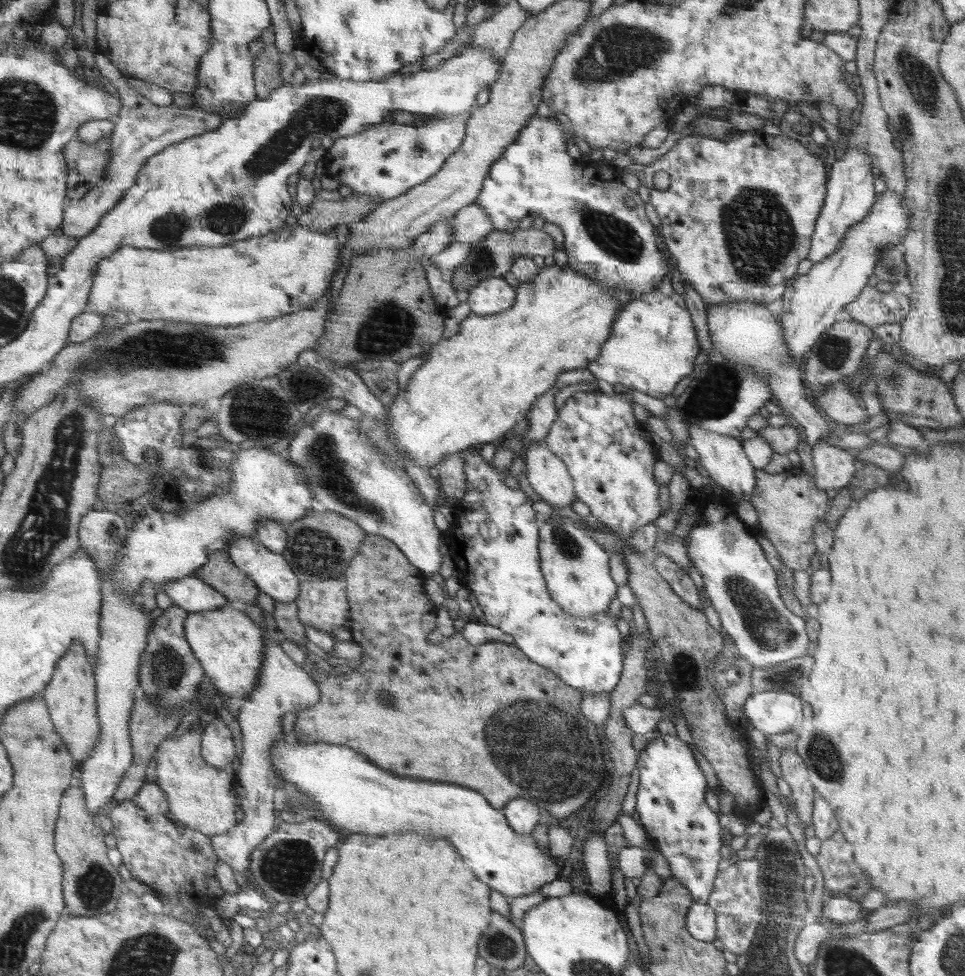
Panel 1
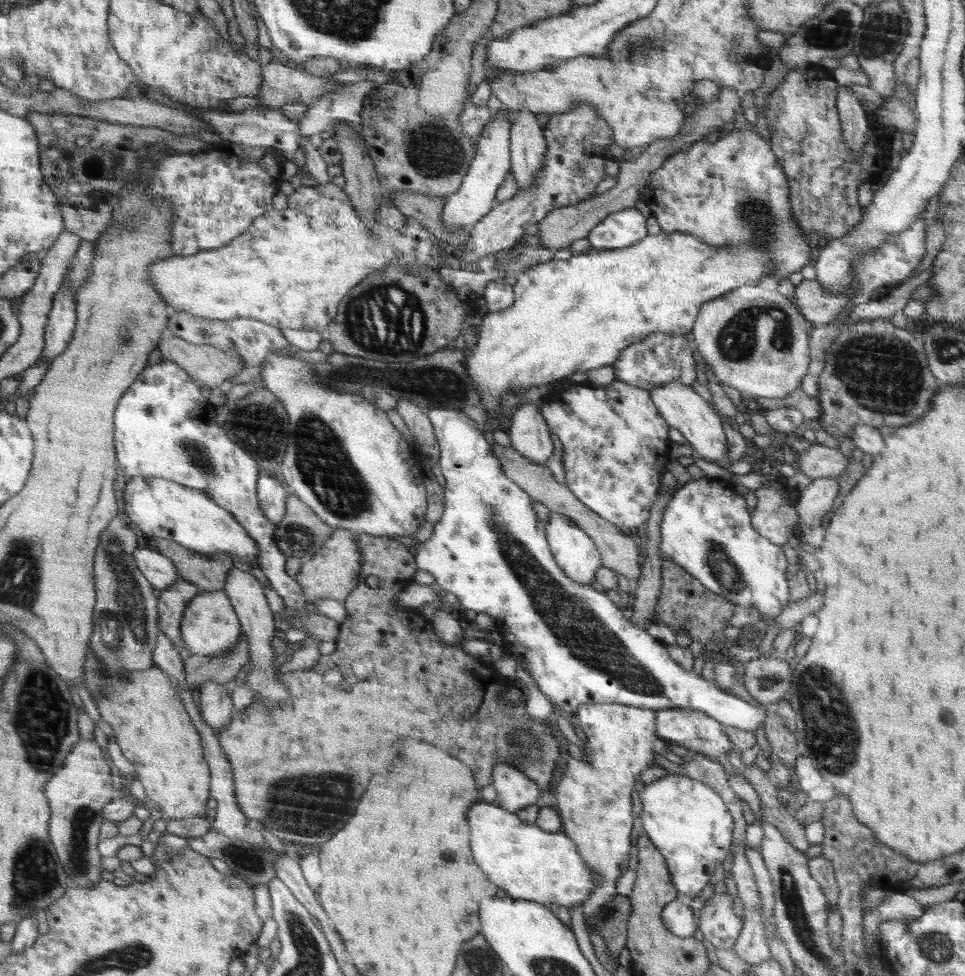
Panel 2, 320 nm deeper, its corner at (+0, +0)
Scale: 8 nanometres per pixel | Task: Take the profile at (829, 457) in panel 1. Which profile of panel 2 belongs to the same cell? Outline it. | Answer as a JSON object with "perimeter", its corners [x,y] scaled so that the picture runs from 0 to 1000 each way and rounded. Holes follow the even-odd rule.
{"perimeter":[[[866,489],[847,490],[828,504],[827,525],[831,538],[850,540],[856,536],[856,529],[862,525],[864,512],[870,504]]]}

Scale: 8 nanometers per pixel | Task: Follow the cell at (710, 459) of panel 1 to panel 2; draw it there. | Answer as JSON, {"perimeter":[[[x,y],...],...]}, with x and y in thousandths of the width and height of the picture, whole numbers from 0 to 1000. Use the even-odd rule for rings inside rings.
{"perimeter":[[[693,391],[690,394],[681,395],[674,399],[677,412],[684,421],[686,428],[694,433],[695,438],[702,439],[715,453],[719,465],[730,469],[733,472],[753,475],[754,452],[748,440],[748,432],[744,424],[734,416],[734,412],[727,406],[723,406],[715,394],[706,391]]]}

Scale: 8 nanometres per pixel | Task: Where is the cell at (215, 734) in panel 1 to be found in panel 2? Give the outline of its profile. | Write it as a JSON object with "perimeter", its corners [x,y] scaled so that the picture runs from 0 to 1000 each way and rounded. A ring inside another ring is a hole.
{"perimeter":[[[216,699],[209,703],[206,726],[216,744],[225,752],[240,740],[240,719],[232,700]]]}

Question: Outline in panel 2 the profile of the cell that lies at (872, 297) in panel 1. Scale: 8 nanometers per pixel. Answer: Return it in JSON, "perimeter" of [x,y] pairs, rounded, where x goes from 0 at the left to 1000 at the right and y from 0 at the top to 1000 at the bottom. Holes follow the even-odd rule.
{"perimeter":[[[833,286],[824,293],[823,303],[827,317],[845,333],[862,331],[877,318],[880,310],[880,303],[876,301],[860,302],[854,299],[846,286]]]}

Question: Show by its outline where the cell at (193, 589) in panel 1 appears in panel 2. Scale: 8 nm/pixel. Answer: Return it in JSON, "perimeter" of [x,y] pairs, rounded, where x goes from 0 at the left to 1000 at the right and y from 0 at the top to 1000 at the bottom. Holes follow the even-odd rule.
{"perimeter":[[[153,555],[147,564],[142,564],[141,572],[147,589],[159,598],[160,603],[170,607],[174,605],[174,600],[188,593],[180,577],[155,561]]]}

